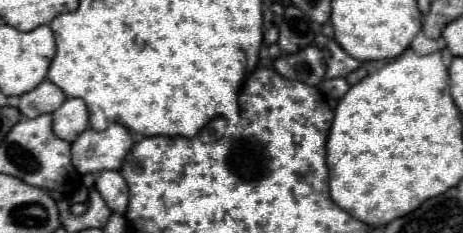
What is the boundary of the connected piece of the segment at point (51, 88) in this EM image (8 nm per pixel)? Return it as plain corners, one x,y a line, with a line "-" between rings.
45,80
37,88
33,88
31,92
25,92
21,96
19,112
25,118
35,118
41,114
55,112
55,108
59,108
59,104
63,104
63,100
65,100
63,90
57,88
53,82

